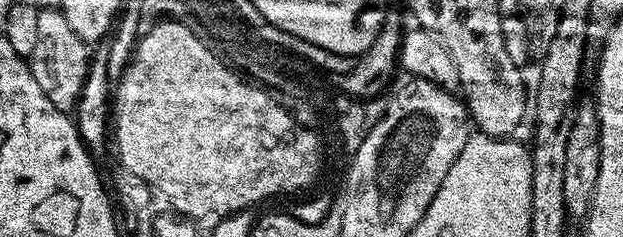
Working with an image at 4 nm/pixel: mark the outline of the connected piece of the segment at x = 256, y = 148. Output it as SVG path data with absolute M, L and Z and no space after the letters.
M165 20L158 24L154 30L148 31L148 35L140 38L125 72L117 82L117 85L119 84L118 157L122 160L121 168L127 173L139 176L151 190L159 189L170 200L172 207L170 209L175 214L187 219L197 219L196 217L221 219L242 210L249 210L256 206L254 204L257 201L262 201L265 197L274 197L277 193L290 193L293 189L302 189L305 185L312 184L314 176L318 173L318 137L314 134L315 130L299 125L297 119L288 110L285 110L276 97L267 92L265 88L259 87L249 80L246 80L247 82L241 81L237 77L239 74L221 57L222 62L216 53L213 48L204 47L192 35L192 32L188 31L188 28L178 22Z

